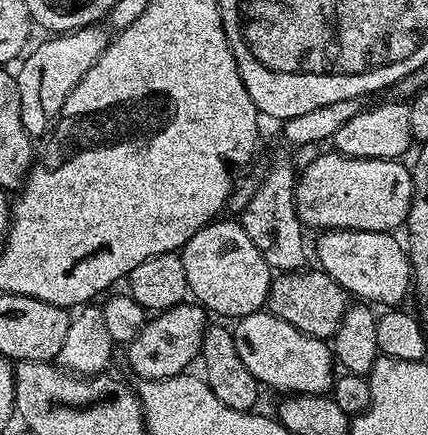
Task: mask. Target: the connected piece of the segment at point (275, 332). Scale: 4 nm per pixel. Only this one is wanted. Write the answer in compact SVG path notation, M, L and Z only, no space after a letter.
M268 310L253 312L241 317L233 325L236 351L240 353L244 366L258 379L259 385L275 388L278 394L297 394L299 396L316 396L331 391L336 379L336 361L332 348L325 340L296 330Z

